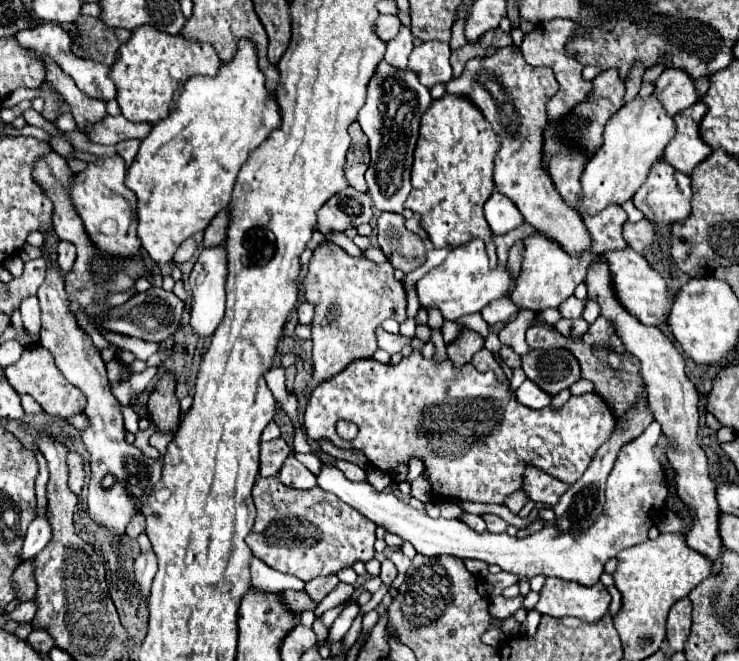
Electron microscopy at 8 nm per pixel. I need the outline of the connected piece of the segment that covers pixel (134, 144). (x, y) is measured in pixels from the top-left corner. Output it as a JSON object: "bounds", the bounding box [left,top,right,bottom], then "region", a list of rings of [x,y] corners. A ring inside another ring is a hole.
{"bounds":[116,139,140,165],"region":[[[126,139],[116,145],[116,151],[126,161],[126,165],[130,165],[138,153],[138,147],[140,147],[140,139]]]}

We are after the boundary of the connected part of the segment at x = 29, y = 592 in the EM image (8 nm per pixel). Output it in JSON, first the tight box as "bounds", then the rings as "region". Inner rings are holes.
{"bounds":[14,561,36,603],"region":[[[22,561],[18,565],[18,571],[14,571],[14,591],[16,591],[16,601],[18,603],[34,599],[34,595],[36,595],[34,561]]]}

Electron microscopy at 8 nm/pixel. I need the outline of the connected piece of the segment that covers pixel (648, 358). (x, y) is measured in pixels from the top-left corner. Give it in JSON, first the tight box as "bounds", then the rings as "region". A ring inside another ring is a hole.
{"bounds":[586,255,722,563],"region":[[[598,255],[592,259],[588,267],[586,277],[588,297],[594,297],[602,309],[602,315],[614,323],[618,329],[618,335],[626,347],[628,353],[640,359],[640,373],[646,381],[648,391],[648,405],[654,415],[654,421],[662,425],[662,435],[668,441],[668,461],[676,473],[676,491],[678,497],[684,501],[686,509],[690,511],[692,525],[686,533],[686,543],[690,549],[708,555],[708,559],[714,563],[722,551],[722,539],[718,537],[718,503],[714,497],[714,481],[710,479],[706,453],[700,449],[698,443],[698,393],[694,383],[684,373],[684,359],[678,353],[678,349],[656,329],[642,325],[636,317],[628,315],[624,307],[616,301],[614,289],[612,289],[612,275],[608,271],[606,263],[598,263]]]}

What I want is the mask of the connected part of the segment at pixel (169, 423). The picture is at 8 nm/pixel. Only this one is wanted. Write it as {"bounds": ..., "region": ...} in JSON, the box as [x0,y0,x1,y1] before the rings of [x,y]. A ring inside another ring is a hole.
{"bounds":[148,373,180,433],"region":[[[164,373],[158,377],[150,399],[148,399],[148,411],[152,415],[152,423],[156,431],[170,433],[178,429],[178,417],[180,417],[180,403],[174,395],[176,391],[176,381],[172,373]]]}

